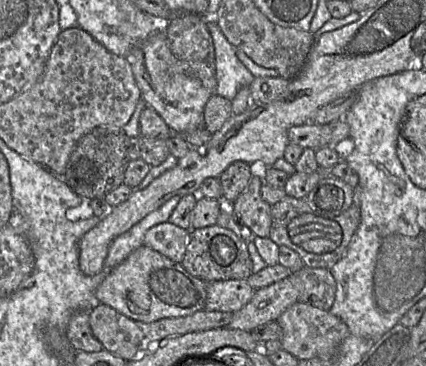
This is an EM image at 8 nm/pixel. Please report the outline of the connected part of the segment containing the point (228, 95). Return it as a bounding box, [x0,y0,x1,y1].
[204,17,279,101]

